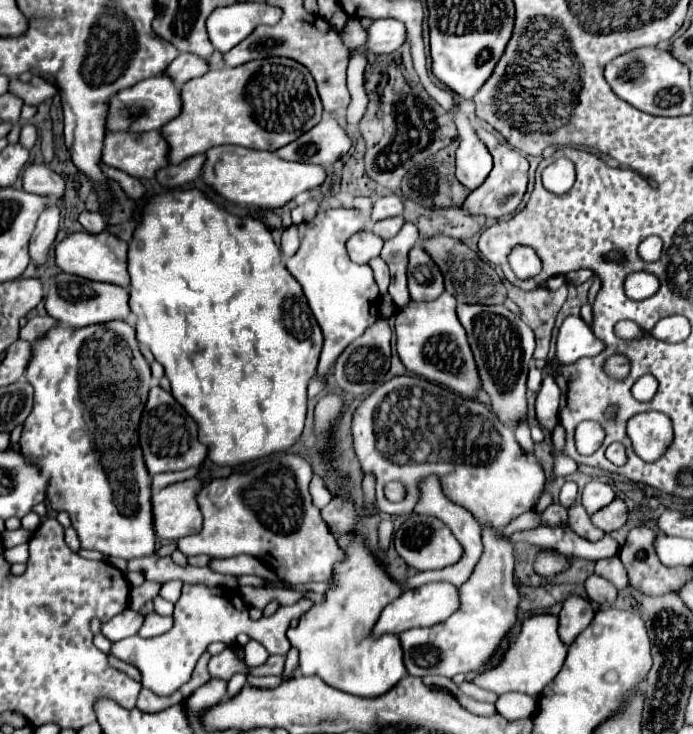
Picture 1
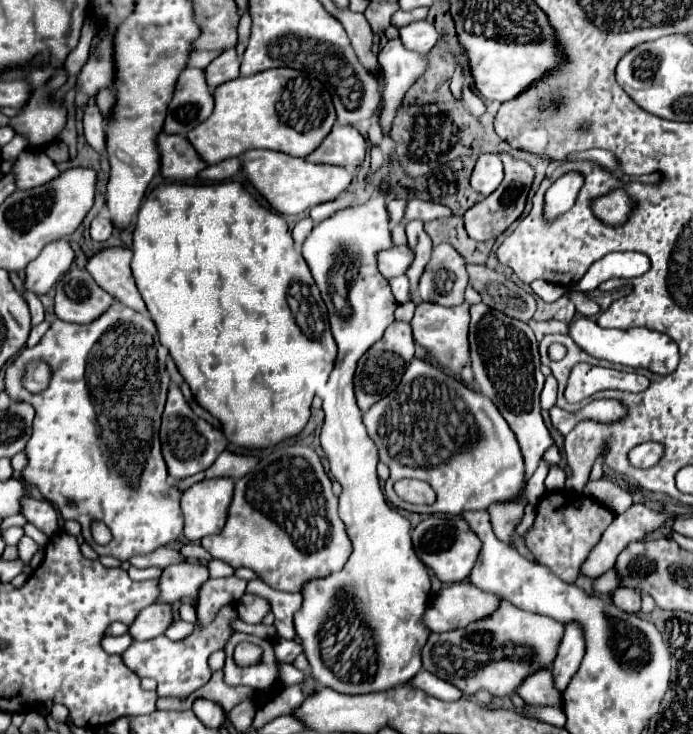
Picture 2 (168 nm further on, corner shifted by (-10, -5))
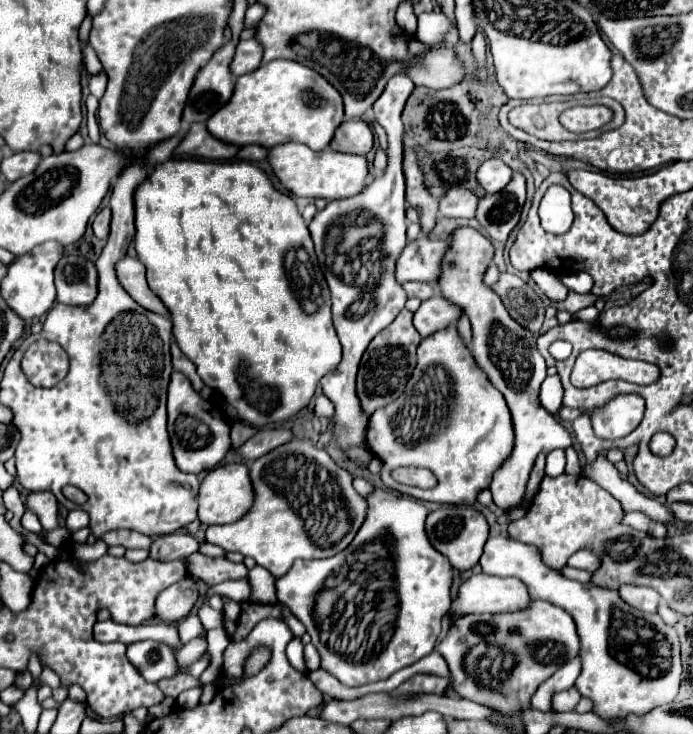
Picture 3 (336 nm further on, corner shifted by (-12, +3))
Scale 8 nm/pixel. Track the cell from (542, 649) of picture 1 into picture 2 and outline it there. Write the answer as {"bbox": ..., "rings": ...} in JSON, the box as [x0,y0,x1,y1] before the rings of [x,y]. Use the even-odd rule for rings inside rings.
{"bbox":[516,665,562,707],"rings":[[[552,665],[542,667],[542,671],[536,671],[534,675],[528,675],[516,693],[530,705],[556,705],[558,707],[562,703],[562,695],[554,687]]]}

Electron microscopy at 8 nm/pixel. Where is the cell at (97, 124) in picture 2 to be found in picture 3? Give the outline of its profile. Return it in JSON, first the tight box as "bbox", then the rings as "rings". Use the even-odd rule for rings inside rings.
{"bbox":[88,73,106,97],"rings":[[[98,73],[98,75],[92,75],[90,81],[88,81],[88,87],[90,87],[90,93],[96,95],[96,97],[102,97],[104,95],[104,89],[106,89],[106,73]]]}

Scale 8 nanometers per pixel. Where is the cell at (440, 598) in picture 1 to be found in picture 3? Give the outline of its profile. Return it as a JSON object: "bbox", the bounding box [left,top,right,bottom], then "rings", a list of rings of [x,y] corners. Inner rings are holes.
{"bbox":[450,573,530,613],"rings":[[[486,573],[472,575],[460,585],[450,613],[508,613],[520,611],[530,603],[528,587],[516,577],[492,577]]]}

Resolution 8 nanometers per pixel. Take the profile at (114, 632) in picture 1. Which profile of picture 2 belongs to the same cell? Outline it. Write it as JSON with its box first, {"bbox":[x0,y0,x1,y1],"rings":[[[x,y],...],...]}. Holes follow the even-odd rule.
{"bbox":[128,603,172,641],"rings":[[[154,603],[150,607],[146,607],[136,621],[130,625],[128,635],[134,641],[146,641],[146,639],[154,639],[158,635],[162,635],[166,631],[166,627],[172,623],[172,611],[170,605],[160,605]]]}

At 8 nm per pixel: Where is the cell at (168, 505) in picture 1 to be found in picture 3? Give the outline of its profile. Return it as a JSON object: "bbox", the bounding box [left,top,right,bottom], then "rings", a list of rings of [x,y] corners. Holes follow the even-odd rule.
{"bbox":[198,463,254,525],"rings":[[[228,463],[220,465],[204,477],[200,485],[200,497],[198,497],[198,519],[206,525],[224,525],[238,521],[246,511],[250,511],[250,505],[254,501],[252,481],[248,475],[248,465],[244,463]]]}

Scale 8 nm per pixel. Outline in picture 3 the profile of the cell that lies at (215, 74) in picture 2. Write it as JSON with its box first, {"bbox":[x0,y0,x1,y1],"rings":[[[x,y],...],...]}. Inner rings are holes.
{"bbox":[232,39,264,77],"rings":[[[256,39],[240,41],[238,47],[236,47],[234,61],[232,61],[234,77],[256,71],[260,67],[260,63],[262,63],[262,55],[264,55],[264,51],[262,51],[262,47],[260,47],[260,43]]]}

